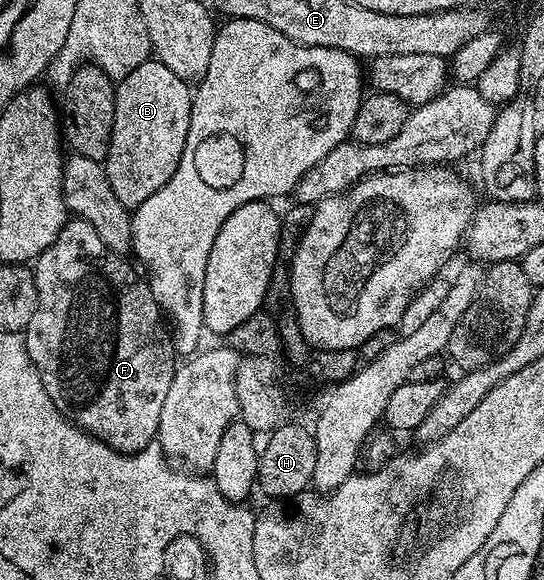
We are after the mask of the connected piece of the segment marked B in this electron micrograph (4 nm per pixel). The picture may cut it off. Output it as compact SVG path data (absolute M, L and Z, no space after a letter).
M148 59L143 64L135 67L127 76L118 80L115 85L115 119L113 130L109 136L109 150L105 156L103 166L111 188L121 204L130 211L137 208L159 187L163 187L175 175L175 167L179 167L179 159L183 155L183 147L187 143L187 131L191 123L191 103L193 94L190 82L179 79L171 67L162 61Z

